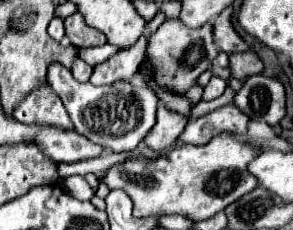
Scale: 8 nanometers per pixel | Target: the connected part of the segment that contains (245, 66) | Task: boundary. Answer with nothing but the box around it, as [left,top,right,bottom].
[231,51,263,81]

